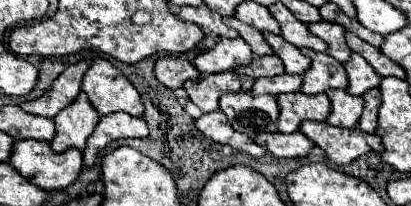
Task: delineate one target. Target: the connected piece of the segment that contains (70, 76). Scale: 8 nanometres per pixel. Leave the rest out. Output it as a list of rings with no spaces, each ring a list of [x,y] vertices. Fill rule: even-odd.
[[[85,60],[71,64],[51,86],[49,92],[45,92],[43,96],[21,104],[21,108],[29,114],[37,114],[43,118],[55,118],[65,106],[73,104],[73,100],[77,98],[77,94],[81,92],[81,84],[83,84],[83,76],[87,72],[89,64]]]

